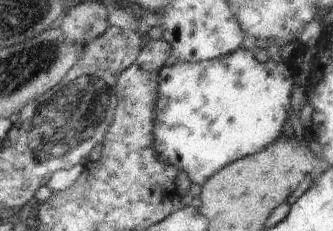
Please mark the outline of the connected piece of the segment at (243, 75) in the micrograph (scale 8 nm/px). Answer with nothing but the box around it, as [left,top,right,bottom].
[154,47,295,186]

